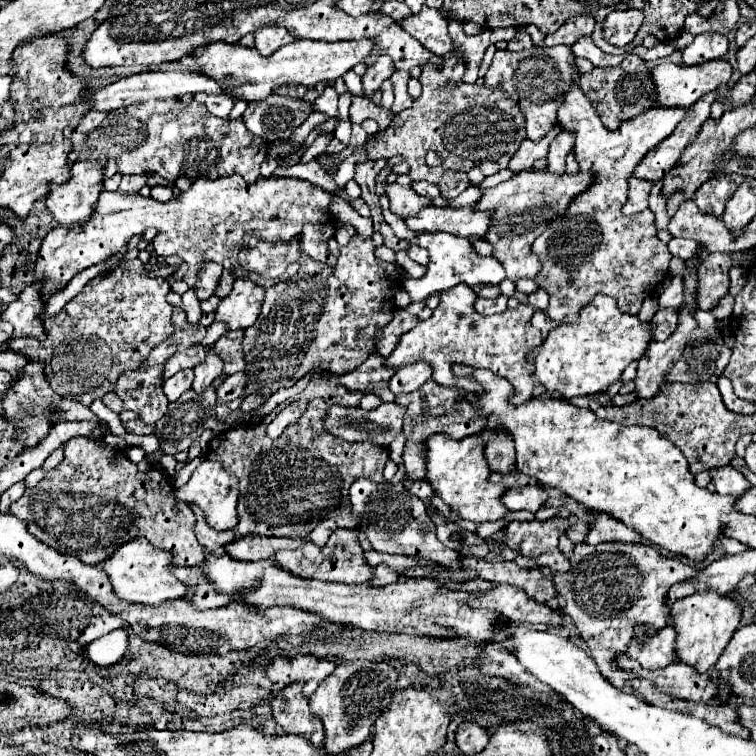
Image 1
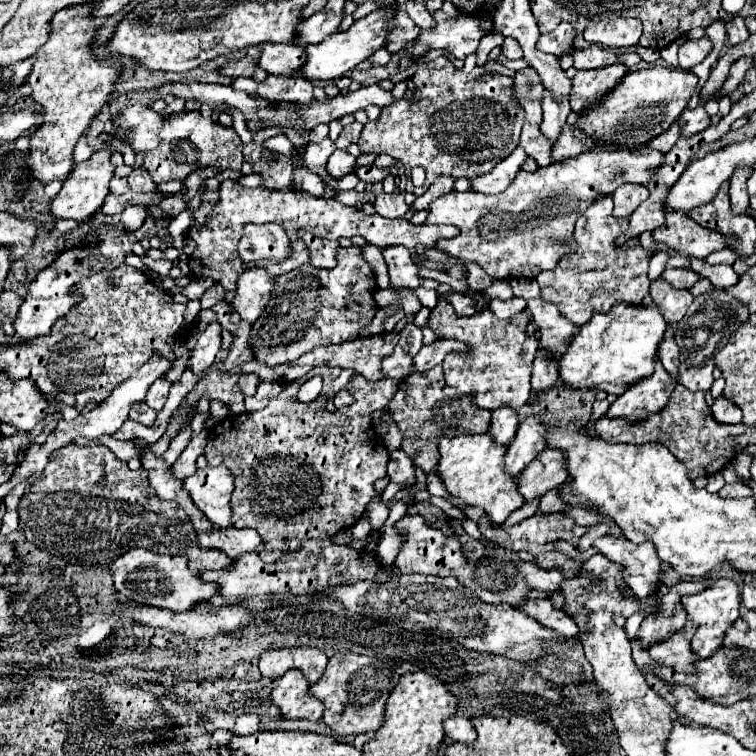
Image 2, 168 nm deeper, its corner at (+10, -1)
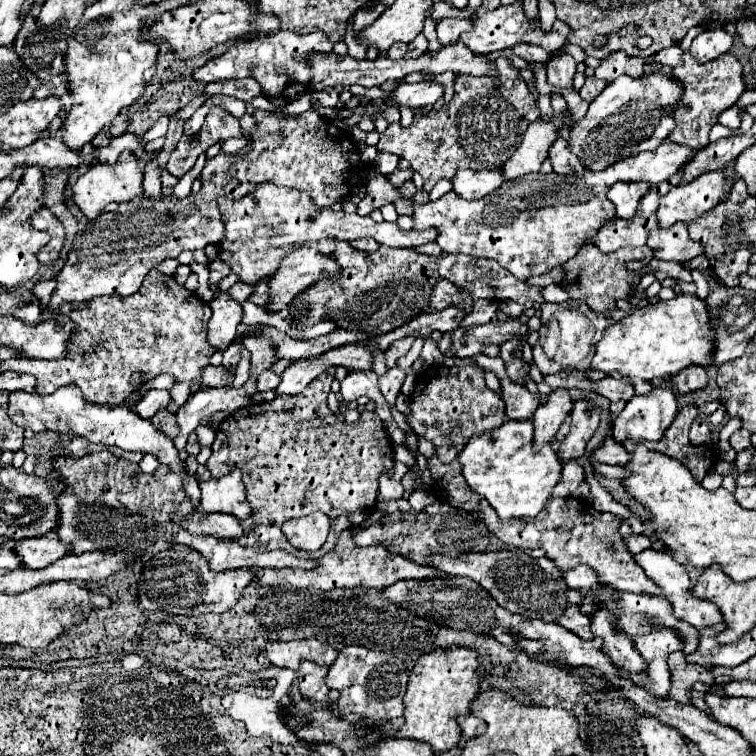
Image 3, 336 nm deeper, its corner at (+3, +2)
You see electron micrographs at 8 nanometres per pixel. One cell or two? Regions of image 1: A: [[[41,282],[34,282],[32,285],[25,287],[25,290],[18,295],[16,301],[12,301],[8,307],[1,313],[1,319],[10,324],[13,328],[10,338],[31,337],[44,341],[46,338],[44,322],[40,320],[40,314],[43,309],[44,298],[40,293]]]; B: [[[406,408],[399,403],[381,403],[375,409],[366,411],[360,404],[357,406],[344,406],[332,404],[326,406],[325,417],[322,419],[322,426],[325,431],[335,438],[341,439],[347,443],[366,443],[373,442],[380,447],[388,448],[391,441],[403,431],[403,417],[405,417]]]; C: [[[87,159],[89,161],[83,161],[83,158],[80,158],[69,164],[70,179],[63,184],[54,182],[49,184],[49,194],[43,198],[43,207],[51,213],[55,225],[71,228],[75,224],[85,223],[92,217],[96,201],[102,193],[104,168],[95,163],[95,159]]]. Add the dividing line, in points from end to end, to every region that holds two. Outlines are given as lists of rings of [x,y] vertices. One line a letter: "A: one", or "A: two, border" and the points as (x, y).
A: one
B: one
C: one

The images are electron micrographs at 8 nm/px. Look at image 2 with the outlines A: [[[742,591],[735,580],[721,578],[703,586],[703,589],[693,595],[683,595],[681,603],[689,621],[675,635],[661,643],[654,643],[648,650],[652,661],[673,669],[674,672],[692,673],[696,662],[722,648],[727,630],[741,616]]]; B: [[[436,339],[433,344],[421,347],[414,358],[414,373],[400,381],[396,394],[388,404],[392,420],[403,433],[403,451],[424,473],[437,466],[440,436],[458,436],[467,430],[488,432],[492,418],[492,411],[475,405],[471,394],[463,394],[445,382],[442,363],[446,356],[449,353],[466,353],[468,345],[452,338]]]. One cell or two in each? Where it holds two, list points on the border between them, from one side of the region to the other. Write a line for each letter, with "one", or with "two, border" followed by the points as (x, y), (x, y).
A: two, border (689, 620), (693, 620), (697, 625), (689, 641), (689, 647), (700, 658)
B: two, border (441, 365), (437, 364), (429, 369), (414, 373)

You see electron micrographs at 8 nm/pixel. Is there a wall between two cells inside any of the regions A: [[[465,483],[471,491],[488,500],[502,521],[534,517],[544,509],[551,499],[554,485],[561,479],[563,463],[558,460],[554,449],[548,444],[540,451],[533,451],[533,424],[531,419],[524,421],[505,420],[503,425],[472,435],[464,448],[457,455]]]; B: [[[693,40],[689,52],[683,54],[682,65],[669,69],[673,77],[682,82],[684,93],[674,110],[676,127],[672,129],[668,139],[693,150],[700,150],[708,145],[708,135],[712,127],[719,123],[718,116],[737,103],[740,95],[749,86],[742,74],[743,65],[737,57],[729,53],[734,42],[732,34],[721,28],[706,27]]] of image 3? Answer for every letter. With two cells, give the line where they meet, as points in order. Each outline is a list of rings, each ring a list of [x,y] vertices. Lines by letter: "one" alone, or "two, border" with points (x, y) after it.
A: one
B: two, border (689, 52), (698, 62), (706, 62), (728, 52)

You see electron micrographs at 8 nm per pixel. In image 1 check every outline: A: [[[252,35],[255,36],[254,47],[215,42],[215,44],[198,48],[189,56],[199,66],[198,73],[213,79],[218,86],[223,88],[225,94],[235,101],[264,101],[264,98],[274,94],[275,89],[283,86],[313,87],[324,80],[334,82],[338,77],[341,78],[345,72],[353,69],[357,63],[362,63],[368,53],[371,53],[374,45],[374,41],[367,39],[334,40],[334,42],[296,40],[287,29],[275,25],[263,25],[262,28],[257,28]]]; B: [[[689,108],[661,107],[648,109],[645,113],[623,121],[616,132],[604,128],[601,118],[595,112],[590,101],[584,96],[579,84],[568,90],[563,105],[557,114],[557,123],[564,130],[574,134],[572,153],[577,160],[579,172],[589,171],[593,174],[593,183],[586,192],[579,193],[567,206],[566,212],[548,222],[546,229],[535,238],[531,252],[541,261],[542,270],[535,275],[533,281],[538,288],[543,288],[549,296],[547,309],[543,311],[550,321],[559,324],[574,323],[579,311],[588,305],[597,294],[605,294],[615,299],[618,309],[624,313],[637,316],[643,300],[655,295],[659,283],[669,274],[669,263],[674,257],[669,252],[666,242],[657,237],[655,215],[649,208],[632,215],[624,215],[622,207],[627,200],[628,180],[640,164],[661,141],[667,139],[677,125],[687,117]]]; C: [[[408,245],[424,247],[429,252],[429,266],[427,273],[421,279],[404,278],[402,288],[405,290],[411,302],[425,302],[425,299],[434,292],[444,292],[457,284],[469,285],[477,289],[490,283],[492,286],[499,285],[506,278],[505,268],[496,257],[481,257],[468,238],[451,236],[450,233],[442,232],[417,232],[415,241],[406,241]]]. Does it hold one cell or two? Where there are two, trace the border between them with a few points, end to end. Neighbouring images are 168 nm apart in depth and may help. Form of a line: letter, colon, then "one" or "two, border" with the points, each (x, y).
A: two, border (295, 40), (276, 48), (267, 56), (254, 47)
B: one
C: one

